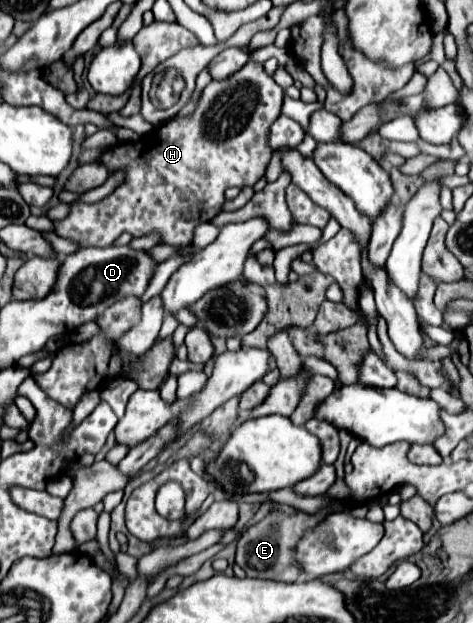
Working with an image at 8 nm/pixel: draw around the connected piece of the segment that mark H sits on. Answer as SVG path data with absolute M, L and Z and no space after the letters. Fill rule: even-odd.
M247 63L241 71L225 81L211 81L203 89L201 101L191 117L171 119L157 127L157 133L149 133L141 141L137 139L133 143L119 143L115 151L105 153L99 161L103 161L111 173L125 167L125 183L99 203L89 203L87 207L73 203L73 211L65 219L61 219L59 223L53 221L53 231L59 237L75 241L81 249L109 247L123 231L131 233L133 237L141 237L149 231L159 231L163 235L163 243L189 245L195 225L211 221L221 211L221 205L225 201L223 193L227 187L255 185L257 179L265 175L265 167L271 159L267 133L269 125L281 115L281 101L283 89L265 73L263 65L259 63Z

